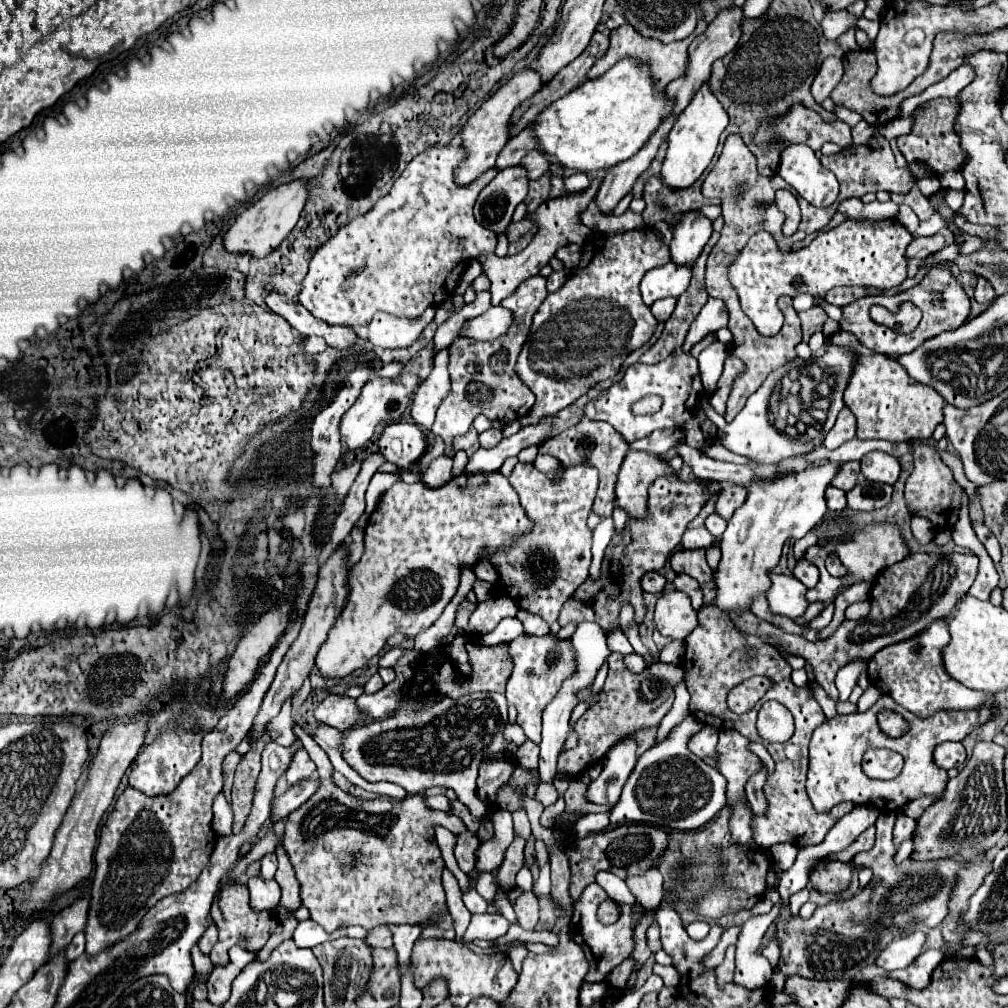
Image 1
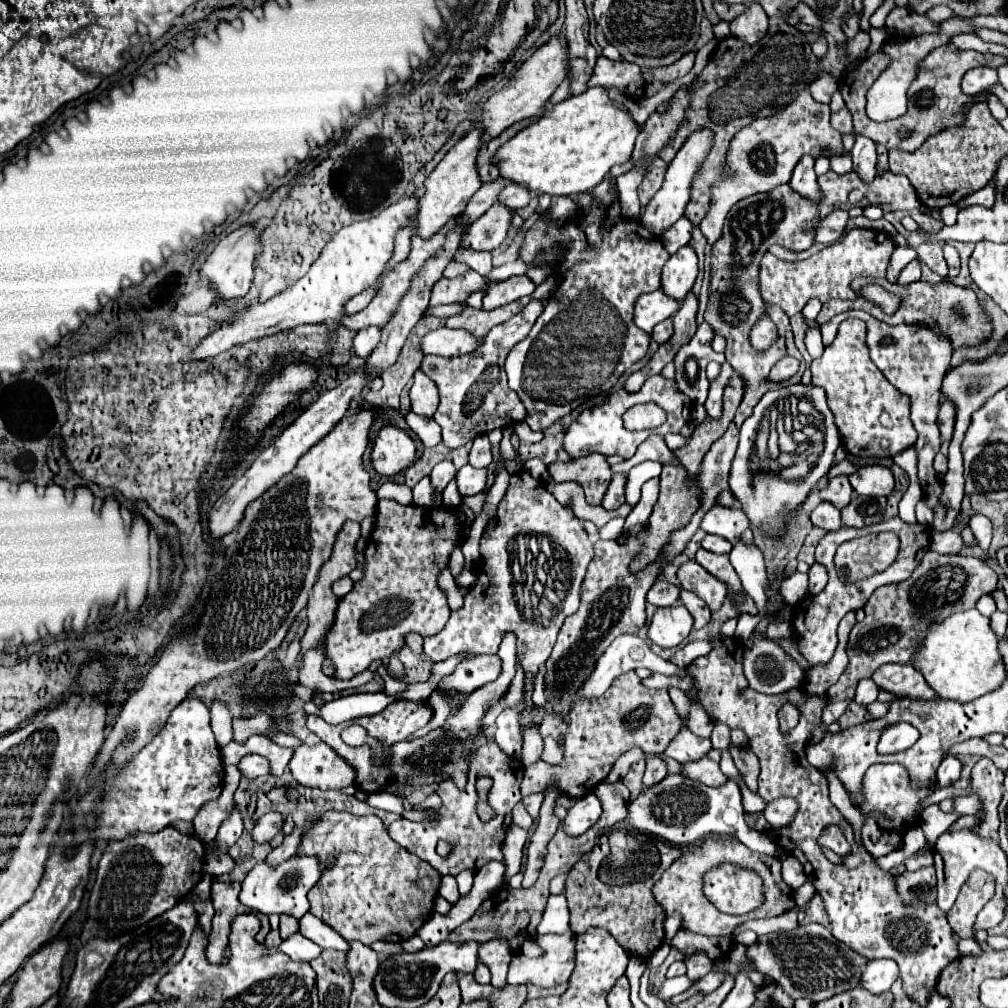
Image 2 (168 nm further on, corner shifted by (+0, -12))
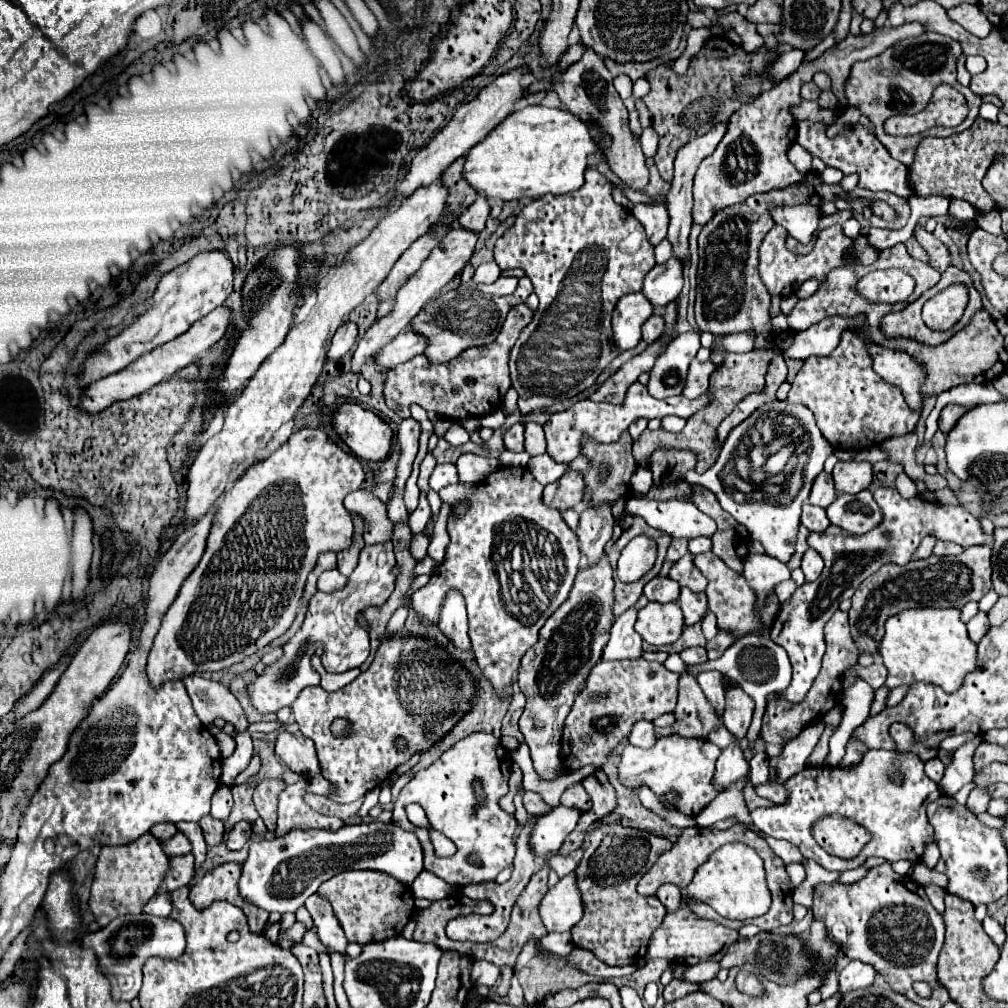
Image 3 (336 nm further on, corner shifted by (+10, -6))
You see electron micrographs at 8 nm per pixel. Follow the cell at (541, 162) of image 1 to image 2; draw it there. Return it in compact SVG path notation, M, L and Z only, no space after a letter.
M505 185L505 187L501 189L497 201L499 201L501 205L505 205L507 209L517 211L517 209L525 207L525 205L529 203L529 199L531 199L531 193L527 193L521 185Z

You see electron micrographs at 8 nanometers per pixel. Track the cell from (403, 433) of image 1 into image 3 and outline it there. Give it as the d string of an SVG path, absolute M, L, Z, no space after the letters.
M343 403L333 417L333 425L337 429L337 433L341 435L341 439L349 445L349 449L367 461L383 461L387 459L389 451L391 451L391 441L393 441L393 431L389 427L387 421L383 421L381 417L377 417L371 411L363 411L361 405L357 403Z

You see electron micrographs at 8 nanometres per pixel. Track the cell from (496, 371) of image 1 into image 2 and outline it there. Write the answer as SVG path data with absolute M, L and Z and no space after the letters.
M533 299L521 313L505 321L503 325L497 325L487 333L483 343L469 355L461 357L423 357L421 371L437 385L439 389L439 409L435 413L435 421L443 429L443 443L449 449L461 447L469 441L473 441L479 433L489 433L497 427L507 427L513 423L519 423L525 419L525 407L519 399L519 395L509 389L507 377L505 377L505 357L517 345L521 339L527 337L533 323L541 315L543 305L541 301Z

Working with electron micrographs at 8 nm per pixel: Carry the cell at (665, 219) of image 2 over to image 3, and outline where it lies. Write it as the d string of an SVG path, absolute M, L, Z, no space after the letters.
M639 203L635 204L631 213L641 221L641 225L645 227L645 233L653 245L657 245L657 243L661 243L661 239L665 239L667 225L669 225L669 215L667 215L665 205L661 205L661 203L651 203L651 205Z

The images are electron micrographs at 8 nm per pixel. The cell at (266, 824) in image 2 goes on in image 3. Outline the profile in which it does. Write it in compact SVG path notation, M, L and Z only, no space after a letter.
M249 821L235 823L235 827L229 833L227 847L229 849L241 849L241 847L245 847L249 843L249 839L251 839L251 833L253 833L253 829L251 829L251 823Z

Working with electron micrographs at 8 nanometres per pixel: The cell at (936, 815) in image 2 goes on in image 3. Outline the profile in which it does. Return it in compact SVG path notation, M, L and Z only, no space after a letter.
M977 787L977 791L973 789L971 795L969 795L969 799L967 799L967 807L969 807L969 811L973 811L975 815L977 815L977 813L983 813L983 811L987 809L987 803L989 803L989 795L987 795L985 789L981 789L981 787Z

